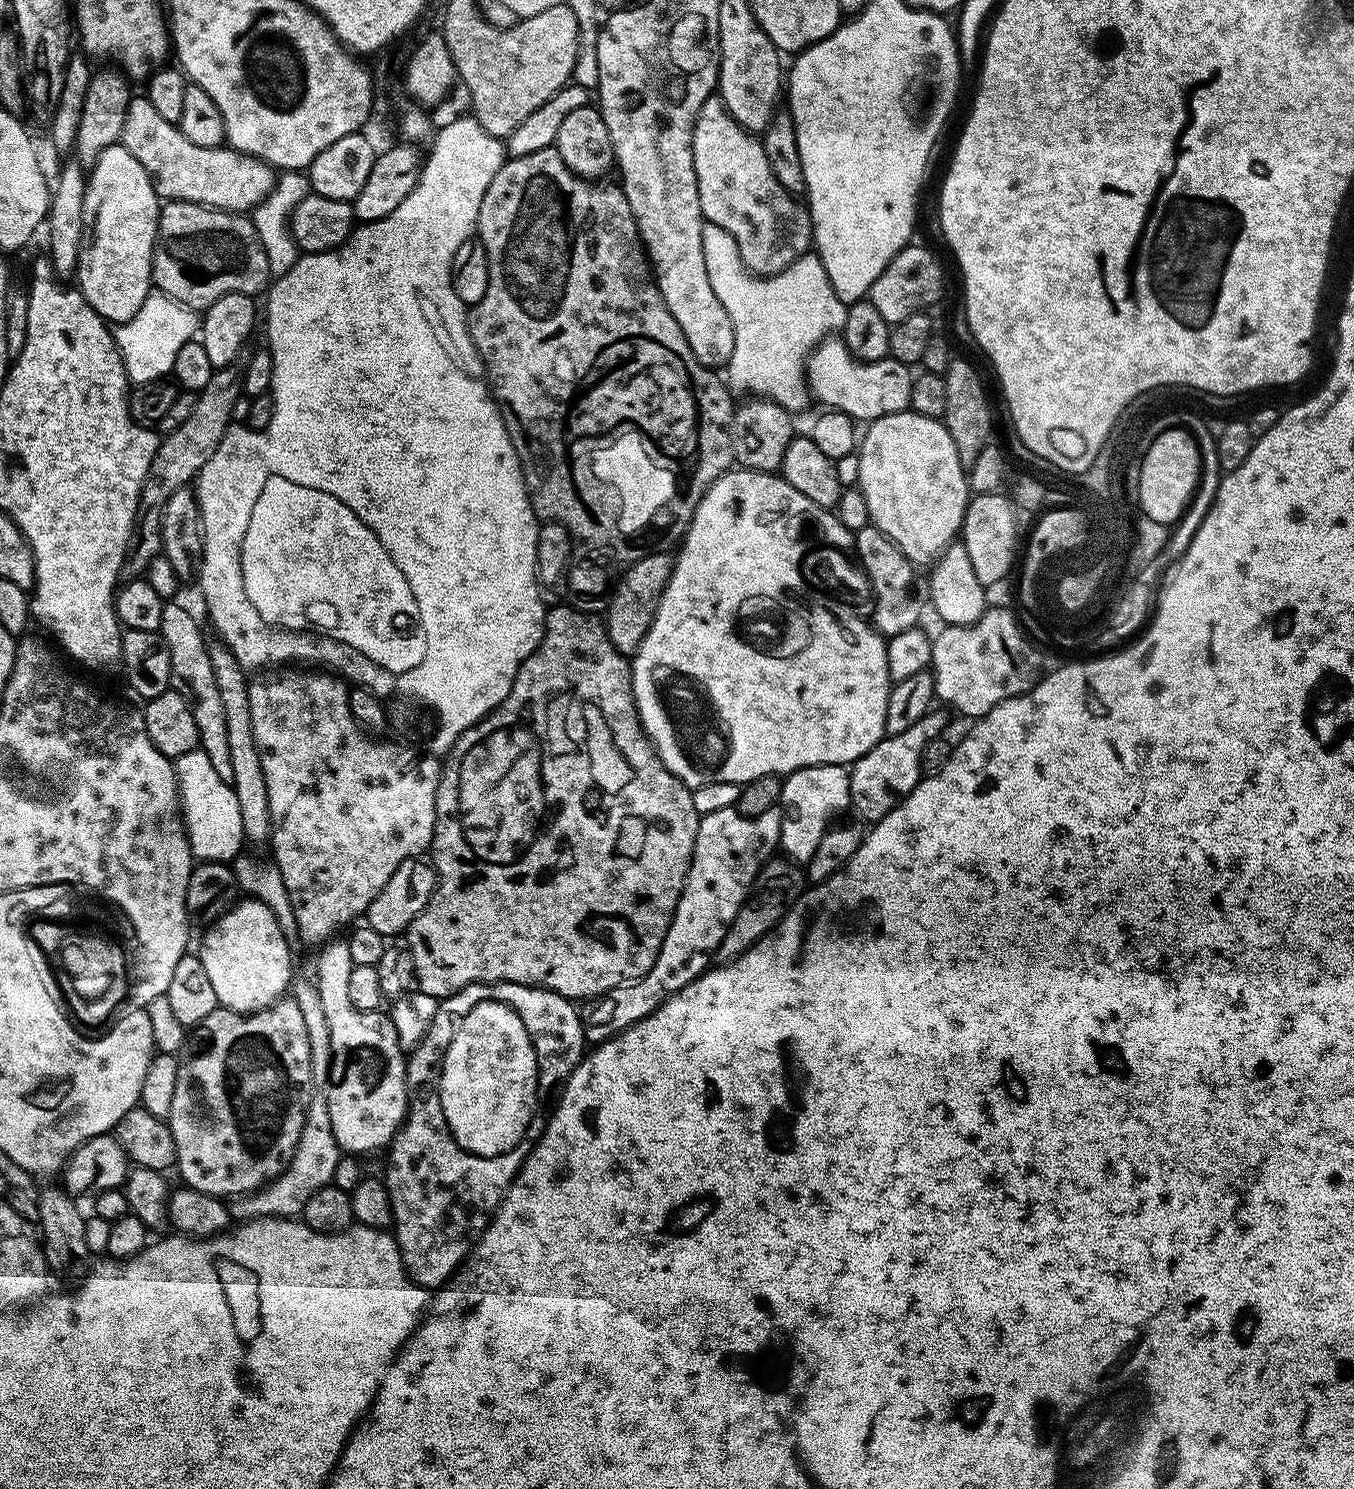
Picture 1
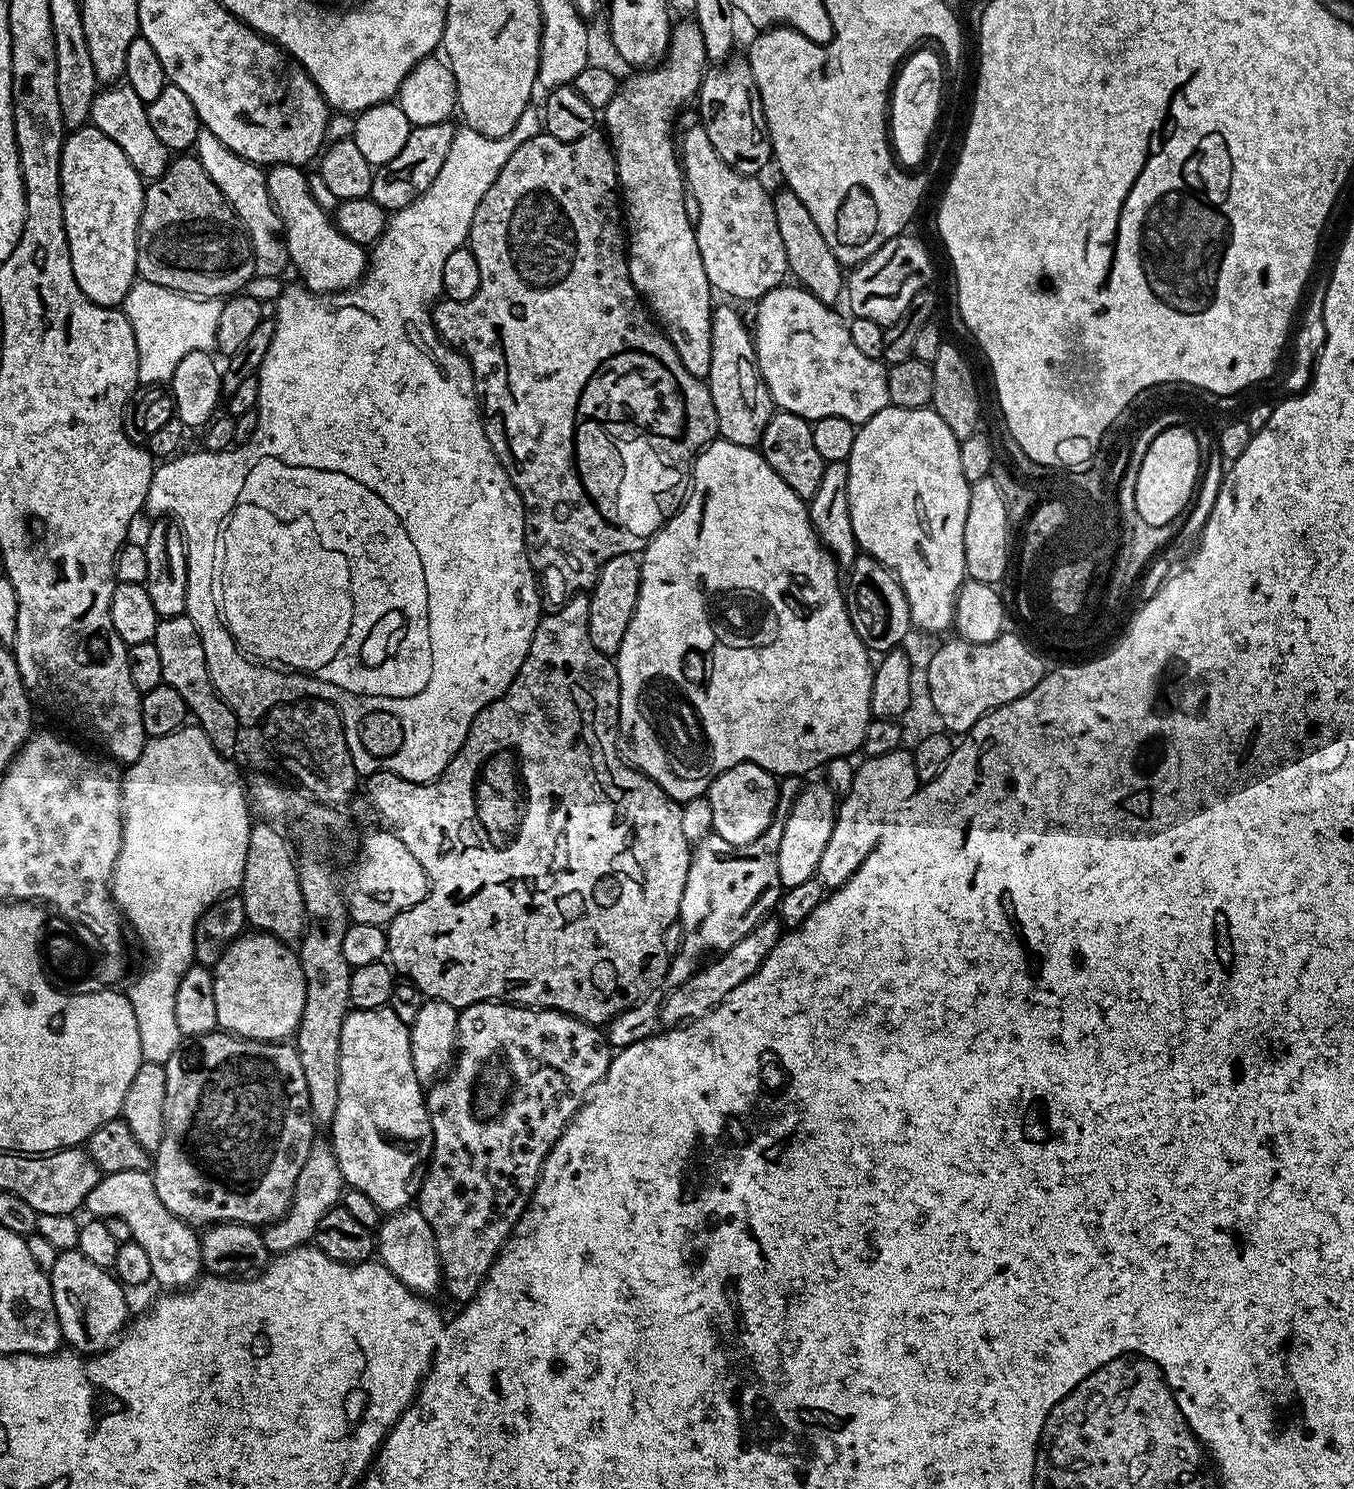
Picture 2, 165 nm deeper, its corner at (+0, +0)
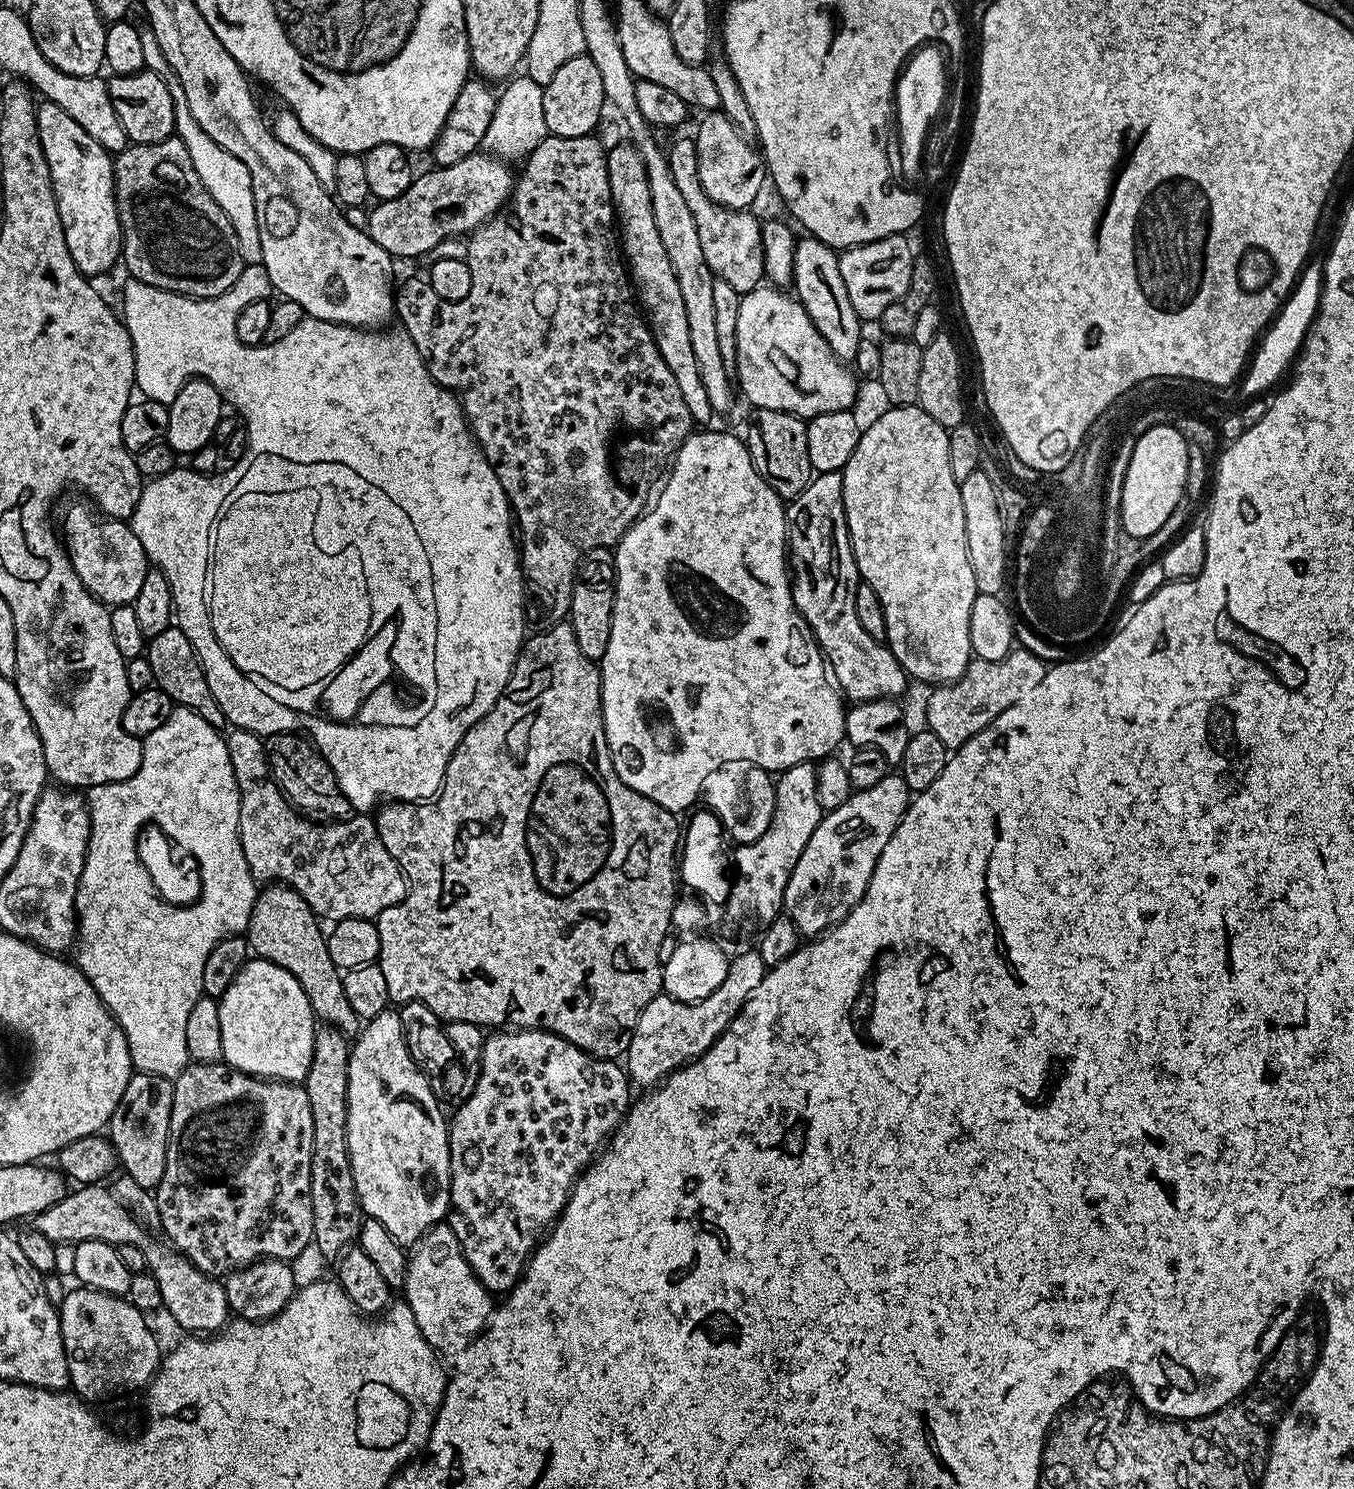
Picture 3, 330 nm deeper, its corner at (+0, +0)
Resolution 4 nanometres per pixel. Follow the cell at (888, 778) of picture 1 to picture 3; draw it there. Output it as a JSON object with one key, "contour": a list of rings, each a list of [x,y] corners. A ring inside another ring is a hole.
{"contour":[[[889,774],[875,786],[853,791],[848,800],[823,817],[810,836],[810,842],[806,842],[806,850],[802,850],[802,858],[798,858],[798,866],[794,866],[784,891],[783,911],[792,920],[801,937],[823,936],[829,928],[842,923],[854,906],[858,906],[866,894],[866,886],[870,886],[874,866],[878,866],[878,858],[882,850],[886,850],[909,803],[910,791],[906,781],[900,774]]]}

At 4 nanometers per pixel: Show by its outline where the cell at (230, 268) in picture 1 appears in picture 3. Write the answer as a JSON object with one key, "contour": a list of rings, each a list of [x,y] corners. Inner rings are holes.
{"contour":[[[176,134],[157,144],[132,144],[123,148],[115,153],[112,169],[120,215],[122,264],[128,267],[127,275],[131,279],[197,298],[217,296],[238,282],[238,274],[242,274],[245,266],[239,253],[238,235],[221,206],[199,180],[190,153]]]}

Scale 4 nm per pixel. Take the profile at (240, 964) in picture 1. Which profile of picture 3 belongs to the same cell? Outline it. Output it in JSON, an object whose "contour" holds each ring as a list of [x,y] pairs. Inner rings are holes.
{"contour":[[[250,958],[240,967],[238,974],[234,974],[234,982],[226,986],[226,994],[218,998],[218,1003],[222,1022],[223,1063],[229,1068],[237,1068],[247,1076],[285,1082],[304,1081],[314,1054],[318,1021],[306,998],[306,990],[302,990],[298,978],[294,978],[290,970],[282,970],[282,966],[269,960]]]}

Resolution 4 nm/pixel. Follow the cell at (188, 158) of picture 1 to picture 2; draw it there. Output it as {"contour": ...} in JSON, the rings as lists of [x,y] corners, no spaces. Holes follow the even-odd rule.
{"contour":[[[126,82],[117,83],[115,86],[105,87],[97,91],[92,99],[91,127],[102,130],[106,138],[118,142],[122,146],[122,154],[130,158],[130,166],[141,178],[155,178],[168,169],[170,163],[170,149],[158,142],[158,134],[150,127],[148,110],[143,100],[134,94],[134,90]]]}

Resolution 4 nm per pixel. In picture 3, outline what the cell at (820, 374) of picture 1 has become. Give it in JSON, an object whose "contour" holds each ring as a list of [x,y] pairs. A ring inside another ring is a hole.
{"contour":[[[761,286],[753,292],[743,293],[742,311],[736,331],[734,374],[736,378],[738,376],[744,380],[745,398],[752,403],[753,409],[790,412],[793,416],[801,418],[849,411],[856,400],[857,377],[853,369],[845,361],[838,359],[834,350],[830,350],[830,346],[826,346],[826,338],[818,334],[810,314],[806,314],[806,310],[795,295],[788,293],[787,296],[784,292],[787,291],[776,286]]]}

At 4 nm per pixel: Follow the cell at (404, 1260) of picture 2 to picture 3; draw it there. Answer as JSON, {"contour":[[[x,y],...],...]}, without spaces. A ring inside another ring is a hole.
{"contour":[[[447,1222],[429,1228],[415,1244],[411,1245],[412,1257],[404,1272],[403,1299],[422,1330],[422,1338],[437,1353],[459,1354],[483,1333],[494,1311],[493,1293],[487,1292],[474,1270],[466,1262],[458,1238]]]}

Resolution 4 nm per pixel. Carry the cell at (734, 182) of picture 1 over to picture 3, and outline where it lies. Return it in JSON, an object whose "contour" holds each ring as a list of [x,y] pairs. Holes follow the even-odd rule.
{"contour":[[[692,138],[674,141],[672,149],[668,148],[666,155],[674,183],[678,186],[679,193],[686,198],[686,203],[694,216],[703,257],[715,279],[727,282],[742,294],[761,287],[765,279],[761,221],[751,211],[724,208],[707,196],[698,178],[698,157]]]}

